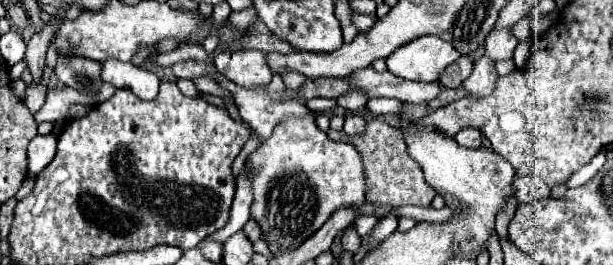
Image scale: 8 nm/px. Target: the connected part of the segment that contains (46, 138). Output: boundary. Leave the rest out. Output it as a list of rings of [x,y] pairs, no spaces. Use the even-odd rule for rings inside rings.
[[[36,135],[28,145],[28,171],[40,173],[56,155],[54,135]]]

